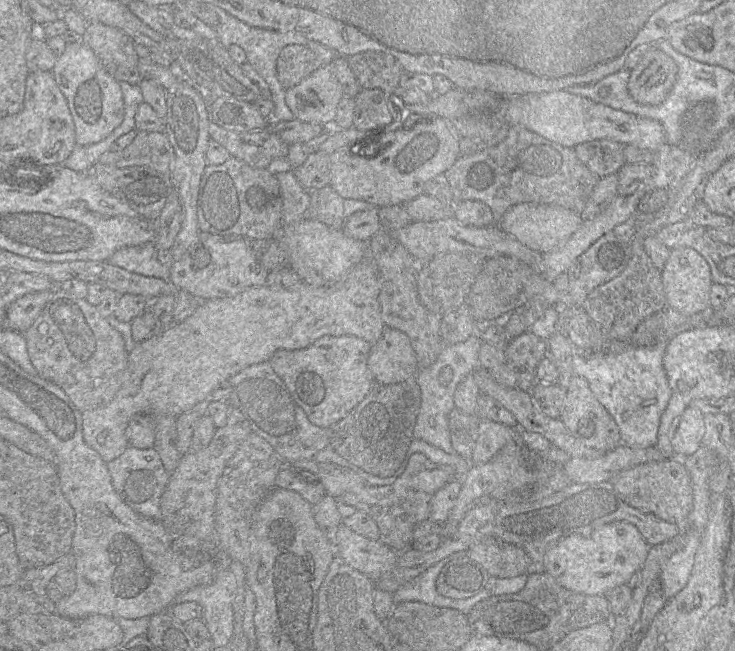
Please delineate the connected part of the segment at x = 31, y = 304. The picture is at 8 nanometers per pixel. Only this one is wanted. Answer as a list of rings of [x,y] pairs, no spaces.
[[[53,290],[30,293],[14,301],[6,312],[6,329],[25,333],[35,322]]]

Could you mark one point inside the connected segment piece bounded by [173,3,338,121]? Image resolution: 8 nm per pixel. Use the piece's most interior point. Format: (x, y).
(262, 46)

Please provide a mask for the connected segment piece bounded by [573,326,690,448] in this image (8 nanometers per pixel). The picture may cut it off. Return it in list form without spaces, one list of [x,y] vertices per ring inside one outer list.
[[[688,326],[664,329],[659,341],[651,346],[638,347],[629,341],[613,340],[605,352],[576,350],[573,356],[575,375],[584,377],[598,401],[607,409],[619,427],[622,443],[634,448],[657,444],[661,415],[671,398],[671,388],[663,367],[668,341]]]

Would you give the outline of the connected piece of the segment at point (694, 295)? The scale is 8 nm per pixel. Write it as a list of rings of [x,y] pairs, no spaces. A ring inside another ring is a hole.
[[[678,247],[671,249],[670,256],[661,270],[667,308],[685,316],[694,316],[712,309],[710,290],[713,284],[707,261],[694,249]]]

